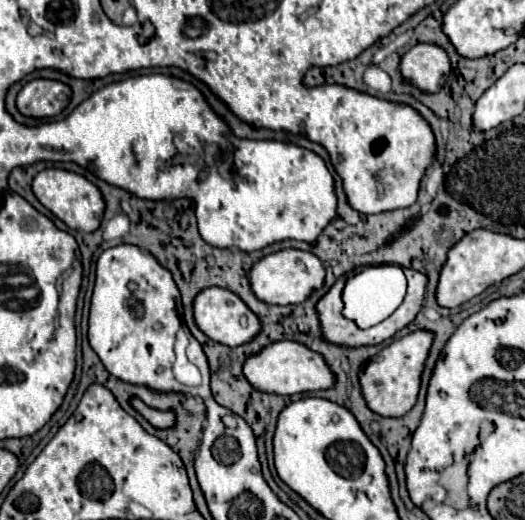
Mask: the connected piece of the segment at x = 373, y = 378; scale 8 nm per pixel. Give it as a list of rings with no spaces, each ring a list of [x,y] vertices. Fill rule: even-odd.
[[[412,331],[406,337],[400,337],[392,341],[388,347],[384,347],[360,371],[362,393],[368,407],[374,413],[382,417],[402,417],[414,407],[420,391],[420,377],[422,377],[432,341],[434,341],[434,331]]]

